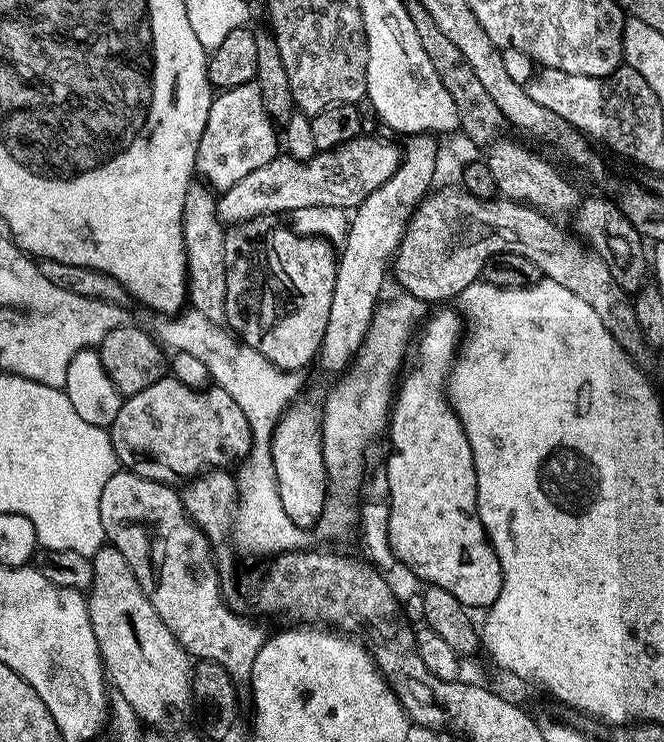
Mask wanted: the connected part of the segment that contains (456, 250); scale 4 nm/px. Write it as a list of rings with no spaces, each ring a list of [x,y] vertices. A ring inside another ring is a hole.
[[[459,187],[433,191],[407,220],[404,237],[394,257],[396,280],[417,302],[423,302],[428,296],[436,296],[441,302],[452,302],[466,286],[481,279],[484,263],[490,258],[503,252],[518,254],[530,258],[530,262],[538,266],[541,277],[558,286],[566,286],[576,299],[586,302],[592,315],[606,326],[616,347],[633,358],[639,357],[646,345],[634,314],[633,297],[614,282],[609,261],[592,251],[579,235],[563,232],[556,224],[559,223],[553,217],[528,204],[519,204],[517,200],[483,200]]]

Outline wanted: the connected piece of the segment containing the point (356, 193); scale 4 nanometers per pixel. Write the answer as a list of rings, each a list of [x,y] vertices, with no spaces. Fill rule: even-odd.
[[[361,134],[354,137],[350,142],[346,142],[342,146],[337,148],[331,148],[325,152],[317,151],[316,155],[309,160],[302,162],[294,159],[292,156],[287,154],[277,154],[273,160],[266,162],[266,166],[258,166],[258,170],[253,170],[252,173],[246,174],[246,178],[242,178],[242,182],[234,182],[234,186],[230,186],[224,192],[219,193],[216,202],[216,213],[220,215],[221,221],[225,225],[231,226],[234,224],[240,224],[244,220],[255,220],[263,217],[265,214],[276,214],[272,212],[284,212],[284,214],[290,214],[296,208],[309,208],[310,206],[334,206],[335,208],[343,208],[345,210],[355,210],[363,202],[364,199],[370,197],[374,190],[382,186],[387,179],[391,177],[396,170],[398,170],[401,164],[402,148],[398,143],[394,144],[391,139],[381,139],[376,134]]]

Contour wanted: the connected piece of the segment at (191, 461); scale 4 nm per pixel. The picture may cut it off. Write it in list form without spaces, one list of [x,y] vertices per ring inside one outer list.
[[[166,374],[158,382],[154,382],[154,386],[146,386],[146,390],[138,390],[138,394],[127,397],[120,405],[118,418],[114,418],[110,435],[121,469],[133,472],[143,480],[170,485],[175,485],[176,480],[187,482],[193,476],[209,470],[227,469],[243,461],[254,443],[250,422],[246,422],[242,406],[234,402],[234,398],[226,394],[224,388],[191,388],[178,382],[171,374]]]

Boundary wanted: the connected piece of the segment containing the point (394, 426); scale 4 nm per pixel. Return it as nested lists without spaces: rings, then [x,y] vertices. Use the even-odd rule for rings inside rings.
[[[440,306],[433,312],[436,313],[425,322],[420,332],[420,341],[417,344],[415,341],[414,355],[399,381],[388,417],[386,441],[392,449],[388,452],[388,465],[382,468],[382,472],[389,478],[389,546],[397,561],[401,565],[404,563],[418,579],[425,580],[425,585],[450,590],[450,594],[454,594],[454,598],[469,610],[487,610],[504,585],[502,566],[484,535],[480,509],[476,507],[472,444],[466,438],[466,430],[462,430],[462,420],[456,417],[455,407],[448,402],[446,391],[448,376],[454,371],[462,347],[466,320],[452,306]]]

